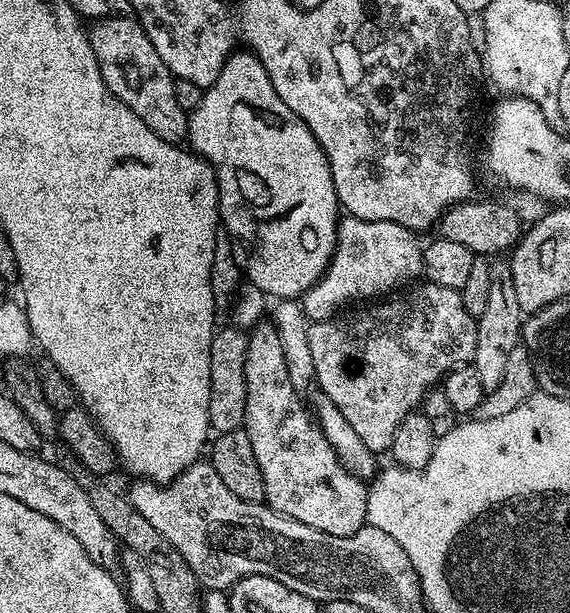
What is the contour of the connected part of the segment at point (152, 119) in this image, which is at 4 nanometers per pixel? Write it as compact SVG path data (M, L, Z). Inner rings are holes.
M137 18L99 19L89 28L88 34L106 88L124 101L124 105L128 105L128 109L132 109L132 113L136 113L136 117L156 133L156 137L175 145L181 144L187 138L188 112L176 105L175 78L168 65L160 61L160 53L152 49L152 41Z

